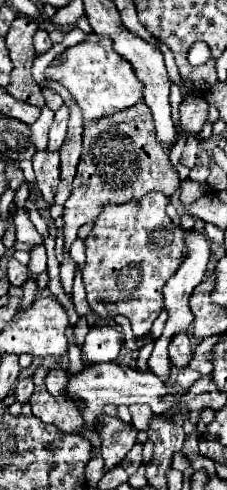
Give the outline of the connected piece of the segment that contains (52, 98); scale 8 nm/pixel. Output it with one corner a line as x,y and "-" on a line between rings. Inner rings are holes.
42,89
42,93
44,93
44,97
46,97
46,107
50,107
52,111
58,111
58,109
64,105
62,97
60,97
56,91
52,91
52,89

